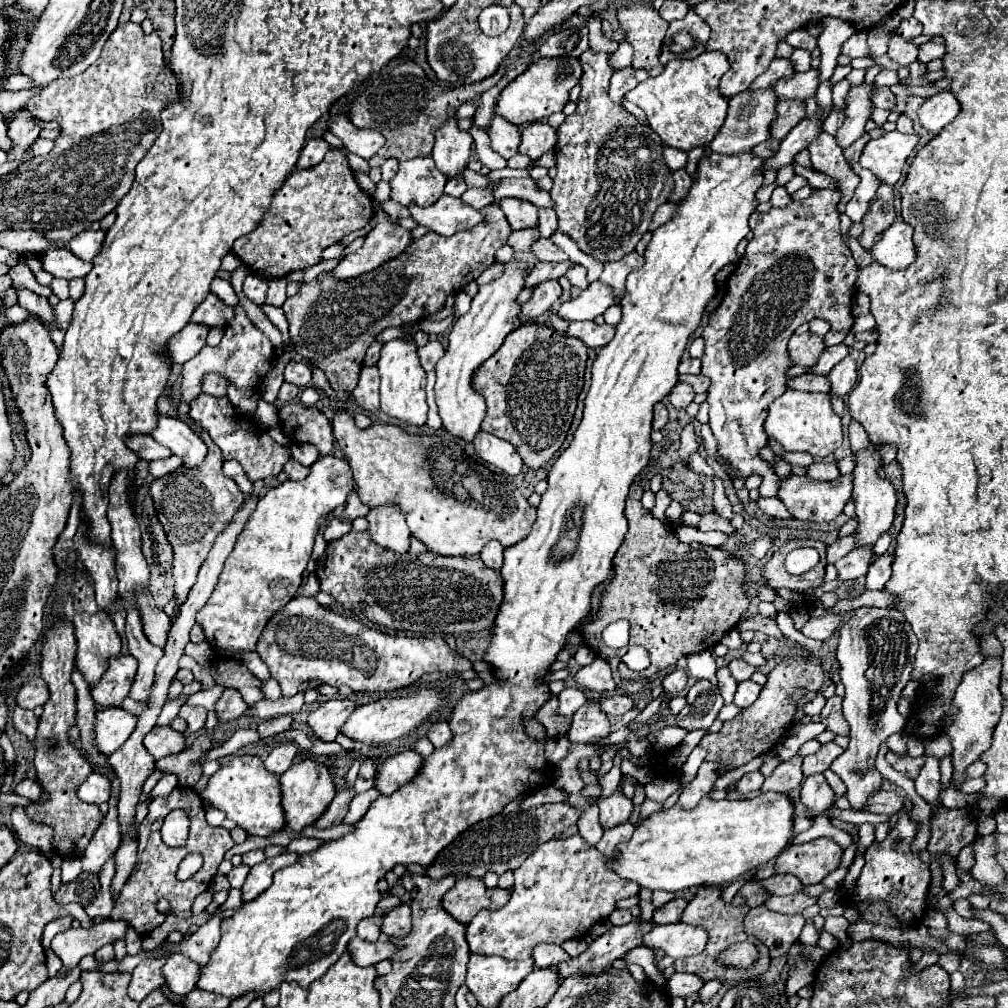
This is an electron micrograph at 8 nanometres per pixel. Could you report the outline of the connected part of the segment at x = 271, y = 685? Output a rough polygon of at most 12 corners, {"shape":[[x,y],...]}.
{"shape":[[273,678],[263,682],[265,700],[281,698],[279,684]]}

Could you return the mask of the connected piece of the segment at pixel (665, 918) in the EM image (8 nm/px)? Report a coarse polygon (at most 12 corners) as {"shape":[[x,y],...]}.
{"shape":[[675,898],[655,910],[655,924],[681,920],[687,900]]}

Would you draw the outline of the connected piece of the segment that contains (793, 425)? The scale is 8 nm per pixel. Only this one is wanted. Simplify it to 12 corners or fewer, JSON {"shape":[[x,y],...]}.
{"shape":[[787,390],[765,432],[815,458],[841,442],[829,394]]}

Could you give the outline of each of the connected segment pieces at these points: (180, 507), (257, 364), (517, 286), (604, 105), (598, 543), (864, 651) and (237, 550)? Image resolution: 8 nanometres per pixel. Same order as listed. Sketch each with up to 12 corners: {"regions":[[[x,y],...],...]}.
{"regions":[[[207,458],[153,480],[149,494],[173,548],[173,588],[187,600],[217,534],[245,496]],[[237,304],[215,348],[183,364],[181,402],[219,372],[255,388],[271,368],[273,344]],[[539,228],[513,230],[515,256],[479,286],[437,362],[443,426],[473,442],[485,400],[473,372],[503,344],[521,306]],[[589,48],[557,128],[559,230],[631,254],[673,176],[661,138],[609,98]],[[705,154],[627,276],[451,742],[221,922],[197,988],[309,986],[395,864],[551,782],[523,722],[627,532],[653,406],[737,258]],[[891,608],[841,626],[849,748],[831,764],[851,810],[881,790],[917,638]],[[321,456],[271,488],[197,616],[219,658],[253,652],[353,490]]]}

